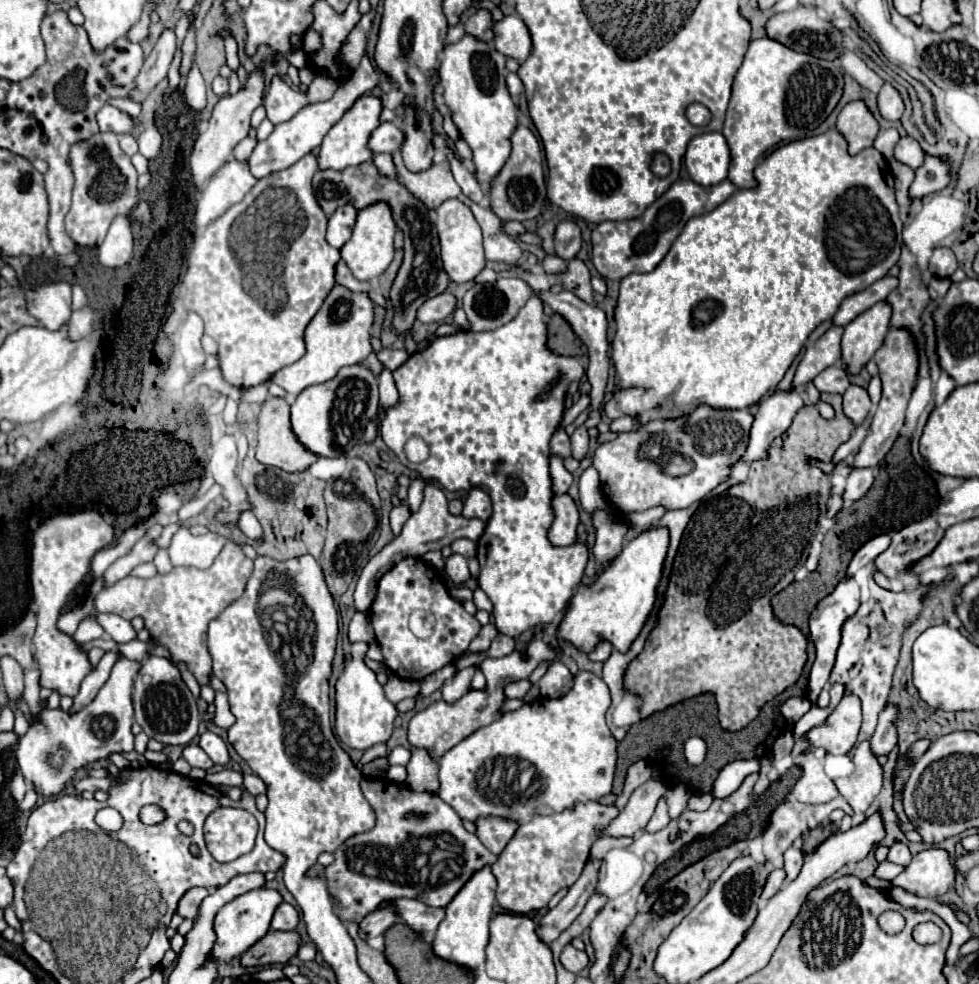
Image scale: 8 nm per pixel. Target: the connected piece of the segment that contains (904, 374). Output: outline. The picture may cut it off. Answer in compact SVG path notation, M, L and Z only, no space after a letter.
M891 328L885 336L883 346L875 354L875 362L879 366L879 376L883 382L883 398L877 406L877 412L873 414L871 432L867 434L861 448L857 450L853 466L877 466L885 458L885 454L891 450L893 442L897 440L897 436L903 428L907 402L911 398L913 384L915 384L917 372L919 372L919 348L917 348L913 334L907 328Z

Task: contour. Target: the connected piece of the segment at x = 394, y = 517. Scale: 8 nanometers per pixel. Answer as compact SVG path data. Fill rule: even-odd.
M399 504L399 506L393 508L393 512L391 512L391 528L393 528L395 536L401 532L403 524L409 520L409 516L411 516L411 512L409 512L407 504Z

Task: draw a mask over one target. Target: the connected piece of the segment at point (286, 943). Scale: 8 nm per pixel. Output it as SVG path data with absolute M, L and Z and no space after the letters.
M269 930L257 944L253 944L241 956L241 964L243 966L267 966L273 962L285 964L297 954L299 946L301 946L301 936L295 930L291 932Z

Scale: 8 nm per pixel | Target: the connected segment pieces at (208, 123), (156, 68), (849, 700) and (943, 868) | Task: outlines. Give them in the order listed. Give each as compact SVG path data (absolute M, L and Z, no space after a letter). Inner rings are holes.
M257 68L247 74L247 82L237 94L229 94L229 96L219 98L209 120L198 122L195 148L191 154L191 172L193 172L193 180L195 180L197 188L207 178L211 178L213 172L217 172L231 158L233 148L247 136L251 114L257 106L263 104L263 90L265 90L265 72L263 72L263 68Z
M165 30L157 40L153 52L145 58L141 74L137 76L139 94L147 94L151 88L155 88L161 80L167 78L167 70L171 66L173 54L175 54L175 34L173 30Z
M843 696L833 714L825 724L811 728L807 738L811 746L821 746L831 754L847 754L855 742L861 728L861 704L857 696Z
M931 848L913 856L911 864L897 878L891 880L891 886L899 886L917 896L937 898L945 894L955 882L955 862L941 850Z

